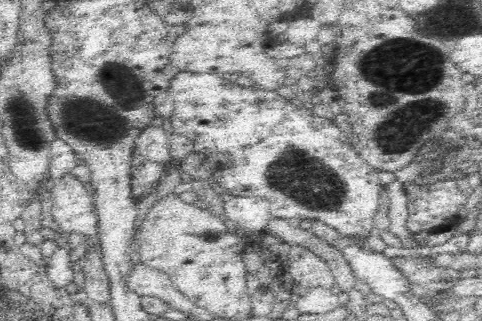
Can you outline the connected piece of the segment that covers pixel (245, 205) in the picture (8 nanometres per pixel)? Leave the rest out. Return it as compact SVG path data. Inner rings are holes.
M235 196L218 206L227 205L227 212L231 214L233 220L241 222L245 228L253 232L265 231L270 221L273 211L270 204L265 199L257 197Z

